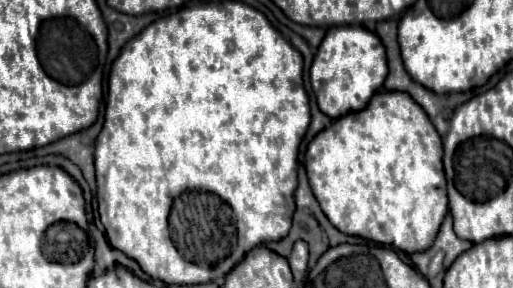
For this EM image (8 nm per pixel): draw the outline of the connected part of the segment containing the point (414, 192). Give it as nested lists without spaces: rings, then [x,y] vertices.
[[[378,92],[374,94],[374,98],[368,102],[368,106],[362,112],[350,112],[338,120],[332,122],[332,126],[324,128],[308,146],[306,150],[306,172],[308,172],[308,180],[310,180],[310,188],[322,208],[322,212],[328,216],[328,220],[332,222],[334,228],[338,228],[344,234],[350,236],[358,236],[358,238],[366,238],[384,246],[394,246],[394,248],[402,248],[402,252],[406,254],[414,254],[414,252],[424,252],[426,248],[432,246],[438,228],[442,224],[442,218],[448,212],[448,196],[446,196],[446,178],[444,178],[444,170],[442,170],[442,140],[436,132],[436,128],[432,126],[430,118],[426,116],[426,112],[410,98],[410,94],[404,92]]]

